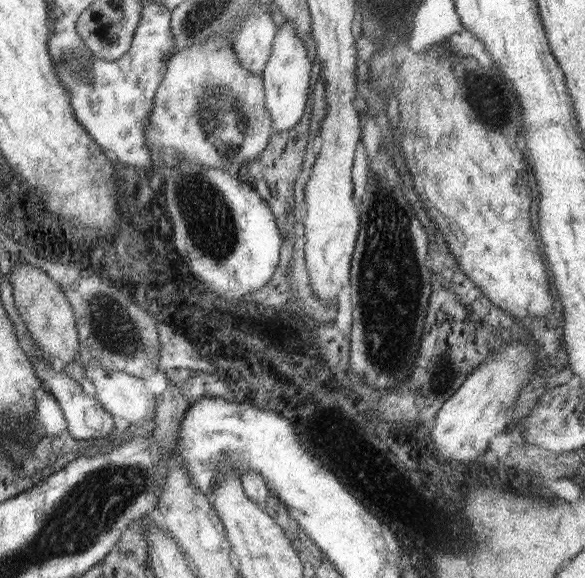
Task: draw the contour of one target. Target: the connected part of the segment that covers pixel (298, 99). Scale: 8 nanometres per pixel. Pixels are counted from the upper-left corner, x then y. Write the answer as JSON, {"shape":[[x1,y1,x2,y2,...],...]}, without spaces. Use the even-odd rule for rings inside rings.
{"shape":[[284,22,276,31,271,55,261,73,264,81,264,94,273,121,273,131,291,129,303,115,311,89,312,62,307,54,303,40,297,35,297,29,291,22]]}

